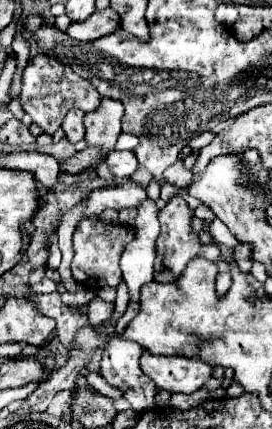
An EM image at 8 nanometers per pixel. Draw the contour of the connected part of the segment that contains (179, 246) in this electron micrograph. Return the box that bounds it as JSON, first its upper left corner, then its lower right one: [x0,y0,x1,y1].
[156,195,232,295]

